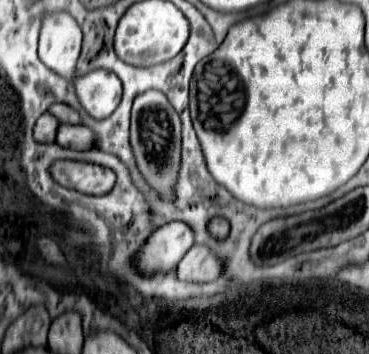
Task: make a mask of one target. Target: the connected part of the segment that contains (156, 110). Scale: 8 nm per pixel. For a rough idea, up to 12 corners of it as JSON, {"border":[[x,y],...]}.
{"border":[[162,92],[134,100],[130,142],[146,182],[168,198],[180,116]]}

